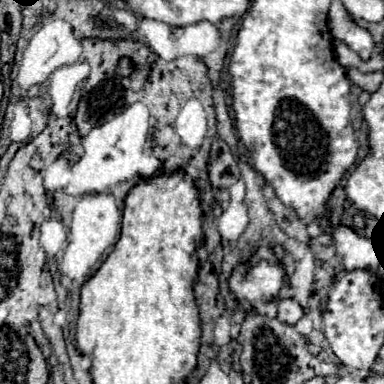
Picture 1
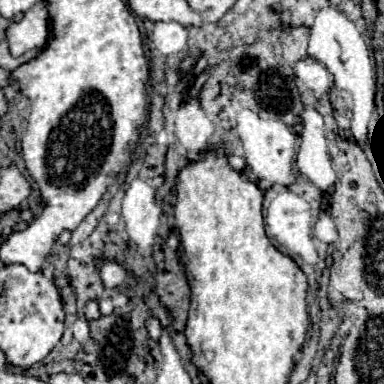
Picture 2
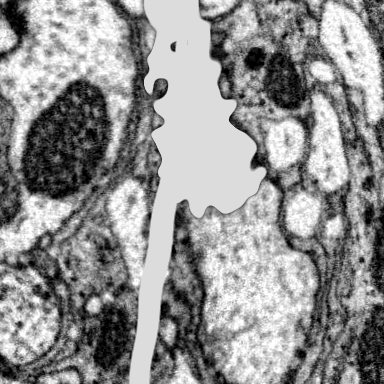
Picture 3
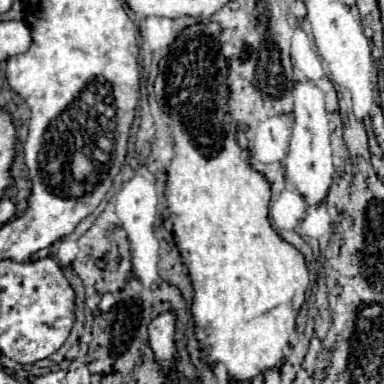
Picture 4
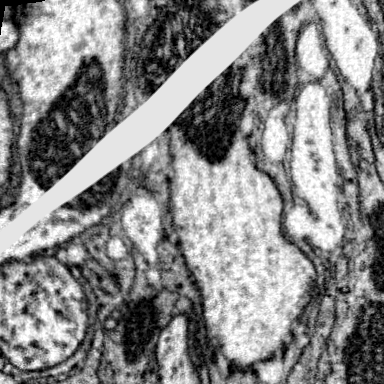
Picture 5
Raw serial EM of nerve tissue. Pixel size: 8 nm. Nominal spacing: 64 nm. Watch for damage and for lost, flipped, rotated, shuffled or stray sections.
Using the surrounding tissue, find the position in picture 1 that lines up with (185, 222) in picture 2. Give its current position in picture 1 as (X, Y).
(194, 225)

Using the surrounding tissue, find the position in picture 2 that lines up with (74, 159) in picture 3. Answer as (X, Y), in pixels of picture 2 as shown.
(87, 159)

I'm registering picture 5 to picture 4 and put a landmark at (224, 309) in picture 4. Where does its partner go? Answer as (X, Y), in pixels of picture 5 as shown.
(229, 316)

